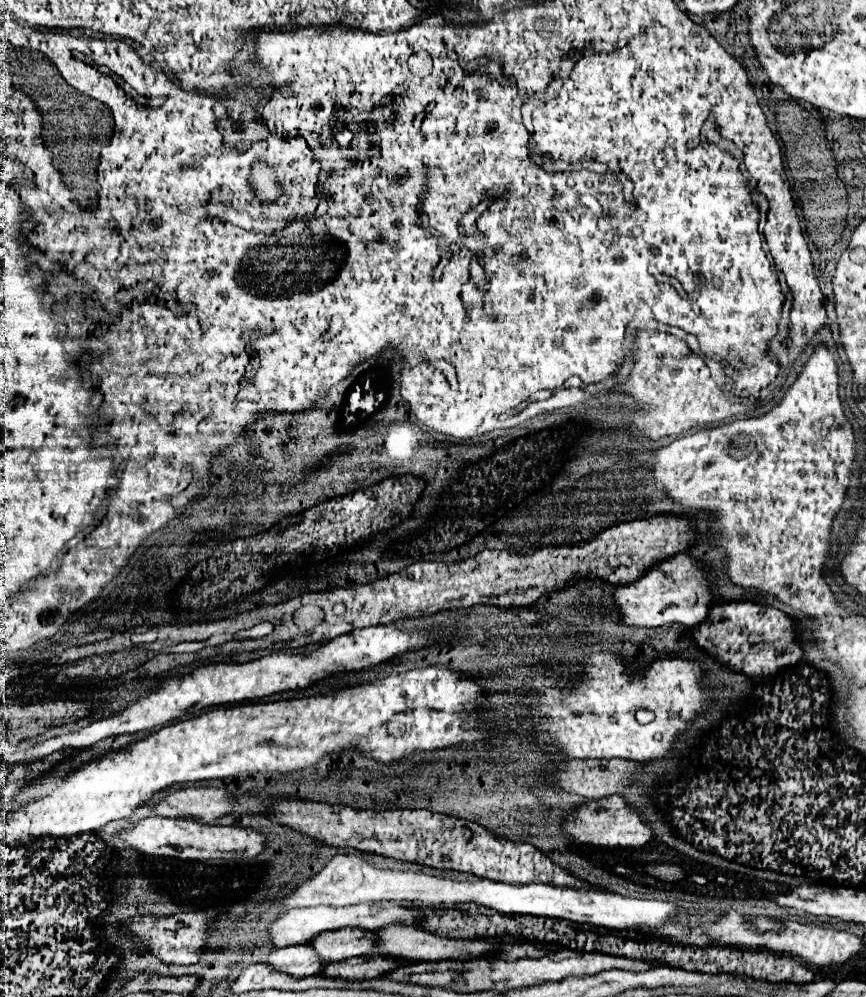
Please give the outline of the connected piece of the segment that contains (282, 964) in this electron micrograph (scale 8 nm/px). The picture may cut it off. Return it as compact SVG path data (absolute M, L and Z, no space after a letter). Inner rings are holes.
M294 945L284 949L272 949L270 965L274 965L280 971L292 973L294 977L310 977L320 975L326 967L326 961L322 961L314 953L312 945Z

